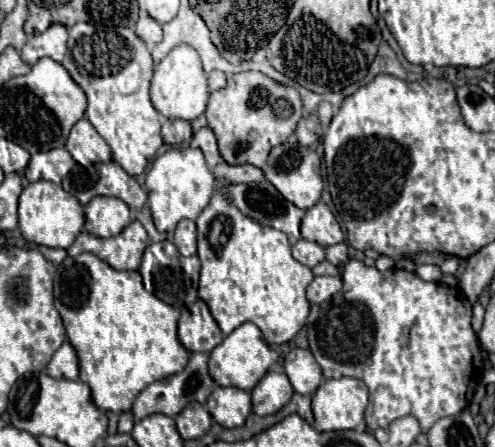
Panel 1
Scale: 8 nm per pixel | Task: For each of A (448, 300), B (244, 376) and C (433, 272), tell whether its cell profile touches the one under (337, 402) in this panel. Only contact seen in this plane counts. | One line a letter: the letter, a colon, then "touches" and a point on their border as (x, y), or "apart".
A: touches (360, 381)
B: apart
C: apart

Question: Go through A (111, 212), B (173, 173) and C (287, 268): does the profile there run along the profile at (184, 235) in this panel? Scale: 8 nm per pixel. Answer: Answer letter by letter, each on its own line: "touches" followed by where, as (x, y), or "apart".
A: apart
B: touches (179, 221)
C: touches (196, 236)

